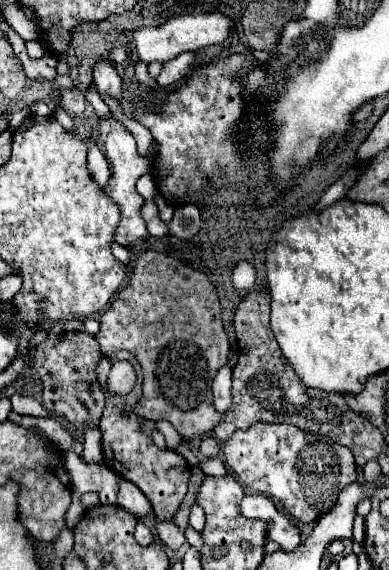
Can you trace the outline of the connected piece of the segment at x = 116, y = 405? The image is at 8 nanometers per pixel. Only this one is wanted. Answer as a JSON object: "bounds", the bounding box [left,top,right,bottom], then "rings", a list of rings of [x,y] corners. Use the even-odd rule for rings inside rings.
{"bounds":[96,351,190,519],"rings":[[[124,351],[116,353],[114,357],[102,357],[102,361],[98,363],[96,373],[98,373],[98,381],[100,381],[102,389],[106,389],[106,393],[108,393],[108,405],[106,405],[106,409],[102,413],[102,419],[100,419],[104,463],[112,471],[124,475],[134,485],[138,485],[138,489],[152,503],[154,515],[158,519],[172,519],[174,513],[178,511],[180,503],[182,503],[182,495],[188,489],[190,471],[188,471],[188,463],[186,463],[186,459],[182,455],[178,455],[172,449],[160,449],[160,447],[156,447],[154,441],[140,431],[140,417],[130,407],[142,395],[142,389],[140,389],[142,387],[142,377],[140,377],[140,367],[138,367],[136,359],[130,353],[124,353]],[[108,359],[126,359],[126,361],[130,361],[136,367],[138,379],[136,379],[136,385],[132,387],[130,393],[126,393],[126,395],[114,395],[114,393],[108,391],[108,373],[112,369],[112,361],[108,361]]]}

